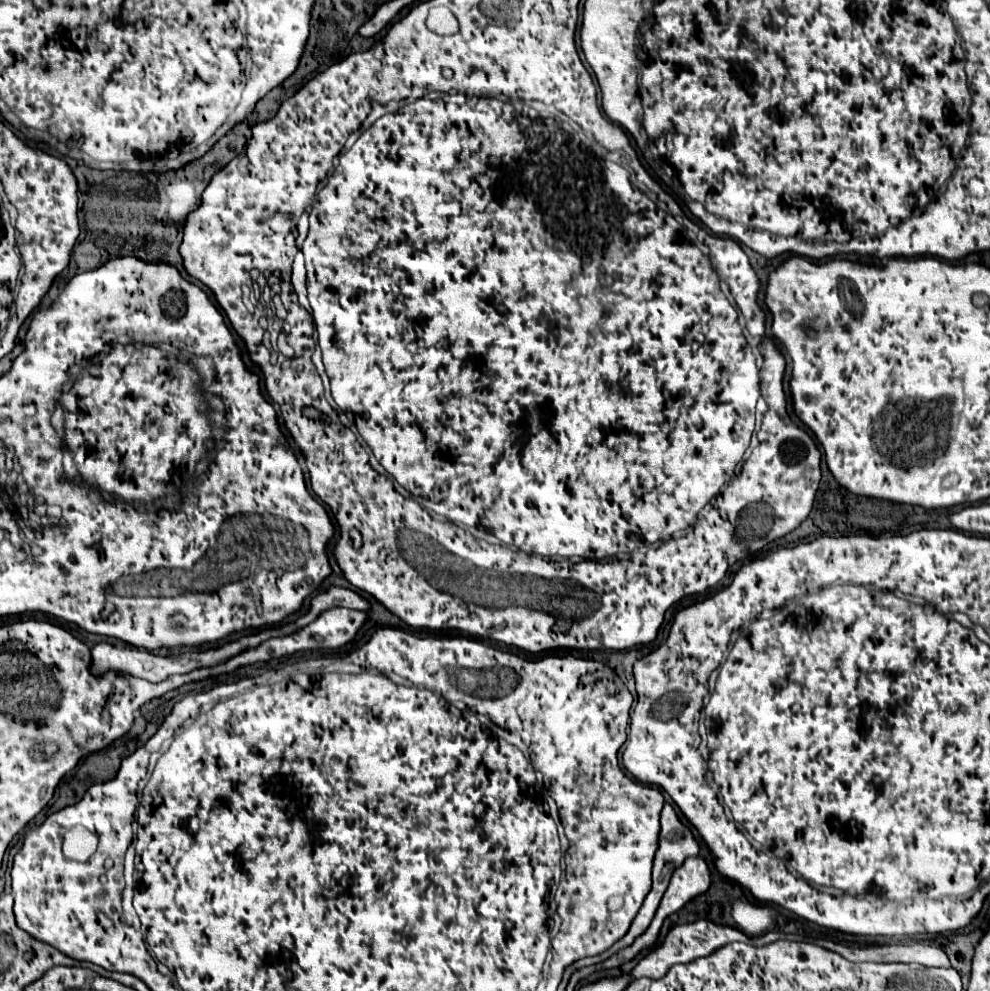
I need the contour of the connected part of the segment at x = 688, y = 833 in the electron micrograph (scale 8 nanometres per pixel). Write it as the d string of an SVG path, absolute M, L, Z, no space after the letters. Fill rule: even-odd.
M665 803L663 811L661 811L661 849L657 851L655 863L653 863L653 889L651 889L649 895L645 897L645 903L641 905L641 911L639 911L637 917L633 919L633 925L631 925L631 929L627 931L625 939L619 939L609 951L605 951L605 953L601 955L601 961L605 961L605 959L609 959L611 955L615 955L617 951L629 947L641 933L645 933L645 929L647 929L647 927L651 925L651 921L653 921L653 915L655 915L655 911L657 911L657 907L659 907L659 903L661 903L661 897L663 897L663 893L665 893L665 889L667 889L667 885L669 885L669 879L671 879L673 871L675 871L679 865L683 865L683 861L685 861L687 857L699 855L699 851L701 851L701 845L699 845L699 841L695 839L693 831L691 831L687 825L681 823L681 819L679 819L677 811L673 809L673 805L671 805L671 803Z

